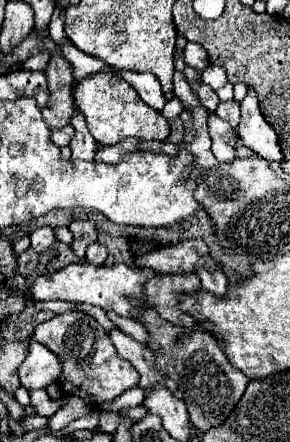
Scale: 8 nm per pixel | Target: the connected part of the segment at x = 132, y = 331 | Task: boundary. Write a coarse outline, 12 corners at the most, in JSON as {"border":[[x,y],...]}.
{"border":[[110,317],[126,335],[148,345],[148,331],[136,319],[120,317]]}

